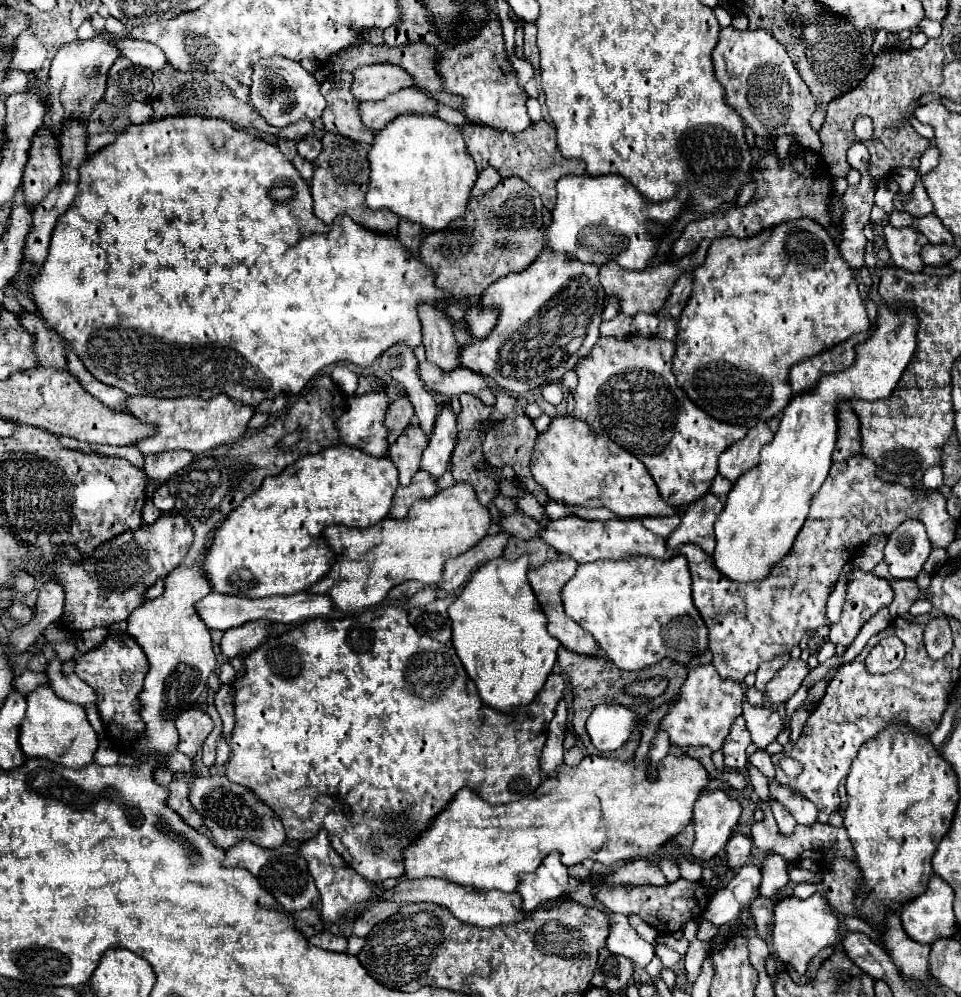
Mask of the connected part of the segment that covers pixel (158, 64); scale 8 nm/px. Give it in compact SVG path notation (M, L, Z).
M124 39L124 41L118 41L118 47L122 51L122 57L128 57L134 65L144 65L152 71L158 71L168 63L162 49L146 41Z

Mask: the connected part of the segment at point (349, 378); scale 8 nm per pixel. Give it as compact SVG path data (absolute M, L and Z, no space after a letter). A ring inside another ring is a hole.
M338 365L334 371L332 371L332 379L340 385L340 389L344 391L344 393L348 393L348 395L352 395L354 391L356 391L356 387L358 387L358 377L356 377L356 373L352 373L350 369L346 369L346 367L342 367L342 365Z

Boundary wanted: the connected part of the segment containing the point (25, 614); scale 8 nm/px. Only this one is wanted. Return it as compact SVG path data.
M12 601L8 607L10 617L18 623L18 625L26 625L32 619L32 611L22 603L22 601Z

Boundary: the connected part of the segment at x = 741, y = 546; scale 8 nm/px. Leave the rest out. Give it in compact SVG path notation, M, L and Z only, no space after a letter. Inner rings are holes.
M878 305L876 331L856 345L854 363L838 373L822 375L814 389L796 393L782 413L774 439L762 447L760 463L746 471L730 489L716 529L714 565L734 581L758 581L790 551L810 511L812 497L822 487L838 441L838 405L852 399L876 401L892 395L916 351L918 313L912 305Z

